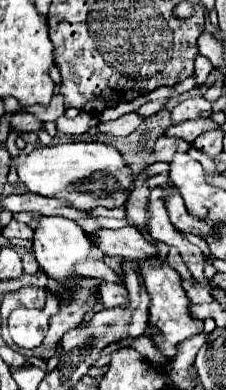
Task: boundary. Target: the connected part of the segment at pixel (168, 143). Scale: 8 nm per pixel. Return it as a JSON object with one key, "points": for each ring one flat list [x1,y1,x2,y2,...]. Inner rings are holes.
{"points":[[162,136,156,140,154,144,154,158,156,160,164,160,164,162,170,162,172,156,176,152,182,152,184,150,184,142,180,138,172,138,172,136]]}

